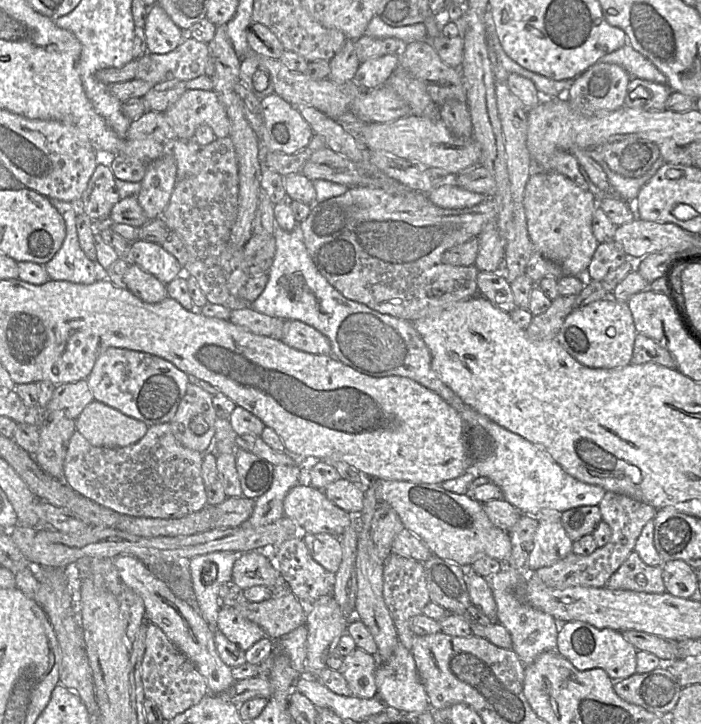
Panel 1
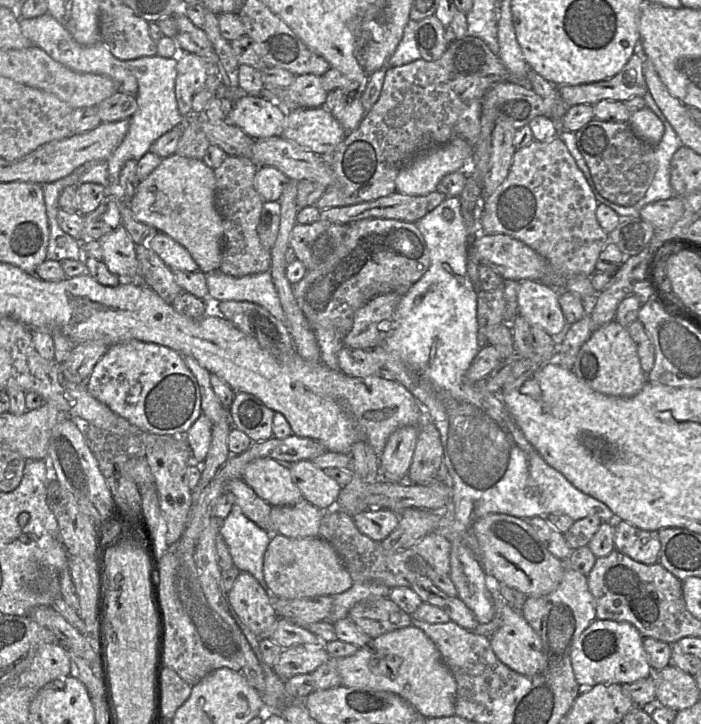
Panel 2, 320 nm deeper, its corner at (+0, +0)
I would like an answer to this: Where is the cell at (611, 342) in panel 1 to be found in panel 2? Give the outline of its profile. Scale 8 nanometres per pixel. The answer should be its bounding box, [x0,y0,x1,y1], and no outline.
[572,320,647,398]

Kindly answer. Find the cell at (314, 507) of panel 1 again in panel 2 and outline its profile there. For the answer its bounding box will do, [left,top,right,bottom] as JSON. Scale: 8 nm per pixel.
[243,458,306,506]

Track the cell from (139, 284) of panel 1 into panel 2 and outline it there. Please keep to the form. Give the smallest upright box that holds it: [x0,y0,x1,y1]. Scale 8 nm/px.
[97,225,139,279]

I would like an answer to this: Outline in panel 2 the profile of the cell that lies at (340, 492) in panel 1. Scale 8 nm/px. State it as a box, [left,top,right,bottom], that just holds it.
[286,460,342,511]

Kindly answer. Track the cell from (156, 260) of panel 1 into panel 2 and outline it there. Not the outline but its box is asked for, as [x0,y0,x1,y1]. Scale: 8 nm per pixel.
[146,233,199,271]

